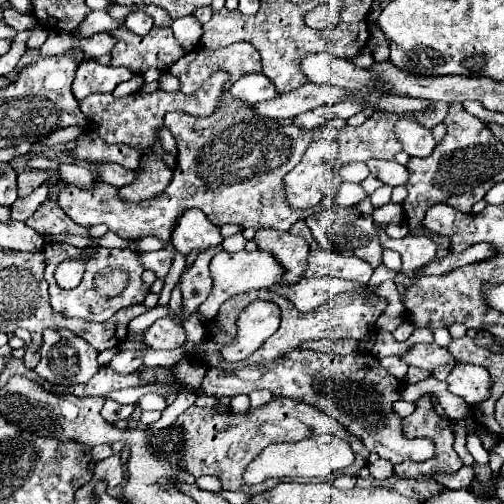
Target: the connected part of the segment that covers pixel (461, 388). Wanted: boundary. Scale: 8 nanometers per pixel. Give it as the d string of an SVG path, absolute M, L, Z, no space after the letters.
M459 363L447 377L447 385L449 385L451 393L463 397L469 405L473 405L473 403L479 403L481 399L485 399L485 395L489 395L491 377L485 371L485 367Z

